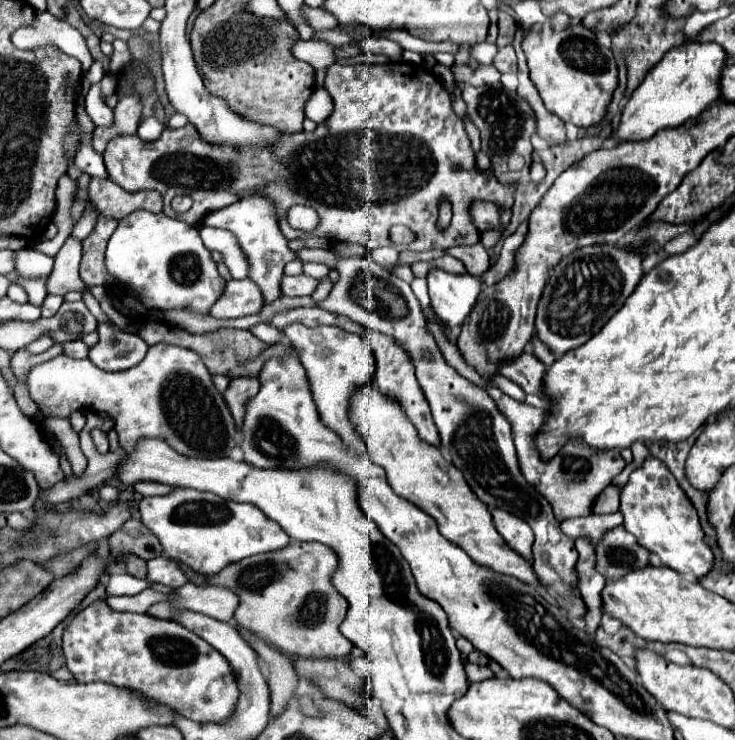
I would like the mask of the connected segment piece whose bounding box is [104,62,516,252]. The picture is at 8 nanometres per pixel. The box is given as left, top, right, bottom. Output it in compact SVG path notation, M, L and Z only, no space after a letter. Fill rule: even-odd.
M406 62L354 66L330 64L330 68L326 68L324 88L334 100L334 112L326 122L318 124L314 132L282 134L272 146L264 148L230 148L206 144L192 124L176 130L164 128L162 136L154 142L144 142L138 136L116 136L108 142L104 152L108 178L128 192L160 192L164 198L164 214L192 226L198 226L206 214L226 208L246 194L258 194L272 200L276 206L280 230L288 240L312 236L312 232L294 230L286 222L286 212L290 206L306 204L312 206L320 216L320 222L314 228L314 236L338 242L358 242L364 248L382 248L396 246L390 240L390 228L402 224L416 234L416 240L408 246L396 246L396 250L416 252L432 248L448 250L452 246L480 242L480 234L468 214L472 200L488 200L500 206L512 206L512 194L516 186L508 188L494 178L490 168L480 170L476 166L468 134L462 126L462 120L452 110L450 94L426 68ZM178 194L188 194L194 200L186 214L176 214L170 208L170 200ZM444 200L452 206L452 224L446 230L438 230L438 208Z

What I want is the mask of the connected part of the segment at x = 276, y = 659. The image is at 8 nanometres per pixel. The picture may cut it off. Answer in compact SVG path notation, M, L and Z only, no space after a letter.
M238 628L242 634L250 636L250 640L254 642L254 650L258 652L260 658L266 660L268 664L268 686L270 686L270 696L272 696L272 704L270 704L270 720L274 720L274 716L280 716L288 702L294 696L296 684L298 684L298 676L296 670L290 662L288 656L284 656L282 652L278 652L272 646L266 646L262 642L258 642L258 638L242 628Z

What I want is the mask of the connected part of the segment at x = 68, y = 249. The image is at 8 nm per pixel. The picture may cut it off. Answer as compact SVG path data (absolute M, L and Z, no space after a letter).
M70 236L66 240L66 244L62 246L62 250L54 258L56 260L54 270L52 270L52 274L48 276L48 282L46 282L48 294L64 296L70 290L80 290L82 286L86 288L86 284L78 276L80 258L82 258L82 242L76 240L74 236Z

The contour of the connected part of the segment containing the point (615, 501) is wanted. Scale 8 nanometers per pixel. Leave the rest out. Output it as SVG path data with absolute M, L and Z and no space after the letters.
M609 485L596 499L592 511L596 514L609 514L619 510L620 489Z

